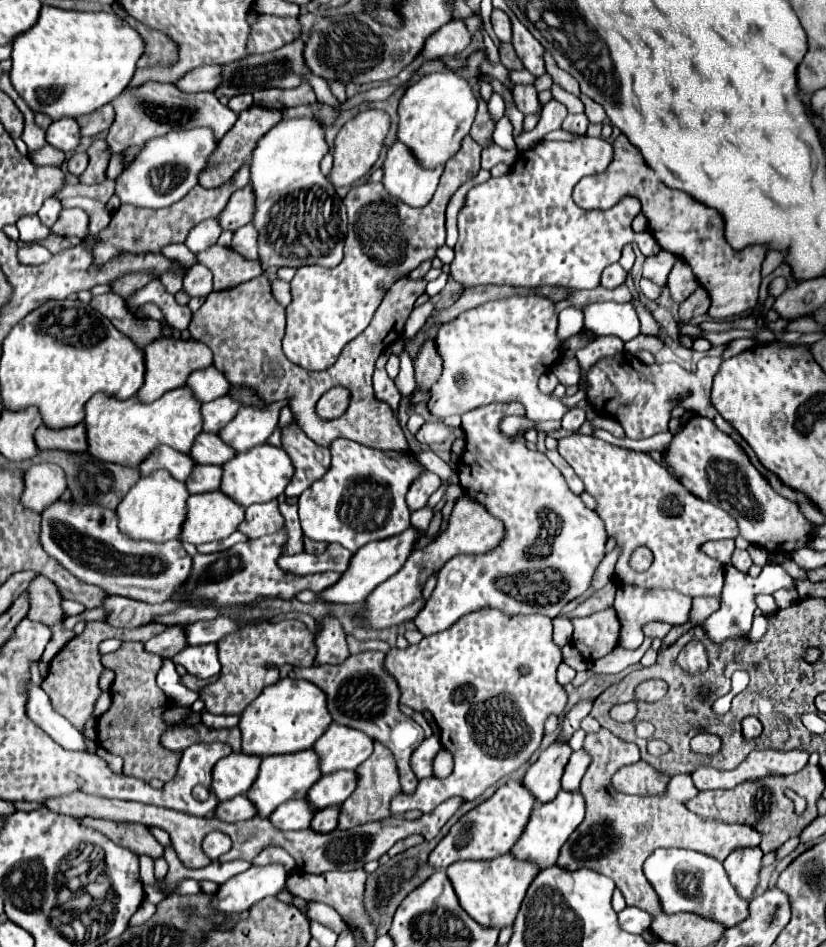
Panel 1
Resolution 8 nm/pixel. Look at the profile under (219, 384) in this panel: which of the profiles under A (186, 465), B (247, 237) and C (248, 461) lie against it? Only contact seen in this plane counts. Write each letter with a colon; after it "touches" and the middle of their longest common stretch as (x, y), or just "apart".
A: apart
B: apart
C: apart

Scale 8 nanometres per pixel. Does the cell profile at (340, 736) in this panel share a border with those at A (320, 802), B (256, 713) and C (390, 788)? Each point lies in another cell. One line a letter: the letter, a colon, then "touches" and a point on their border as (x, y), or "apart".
A: touches (337, 771)
B: touches (322, 734)
C: touches (369, 756)

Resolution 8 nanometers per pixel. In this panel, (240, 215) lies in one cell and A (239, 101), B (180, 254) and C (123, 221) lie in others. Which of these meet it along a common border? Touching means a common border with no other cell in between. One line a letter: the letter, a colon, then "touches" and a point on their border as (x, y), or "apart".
A: apart
B: apart
C: touches (230, 196)

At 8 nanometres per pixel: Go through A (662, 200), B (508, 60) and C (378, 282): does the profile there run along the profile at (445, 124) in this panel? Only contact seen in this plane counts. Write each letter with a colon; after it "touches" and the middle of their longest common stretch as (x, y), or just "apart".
A: apart
B: apart
C: touches (456, 152)

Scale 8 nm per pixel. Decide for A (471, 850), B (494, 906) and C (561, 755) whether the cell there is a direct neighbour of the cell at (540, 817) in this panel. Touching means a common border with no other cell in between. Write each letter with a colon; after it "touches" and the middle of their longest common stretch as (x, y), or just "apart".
A: touches (523, 827)
B: touches (523, 860)
C: touches (550, 800)

